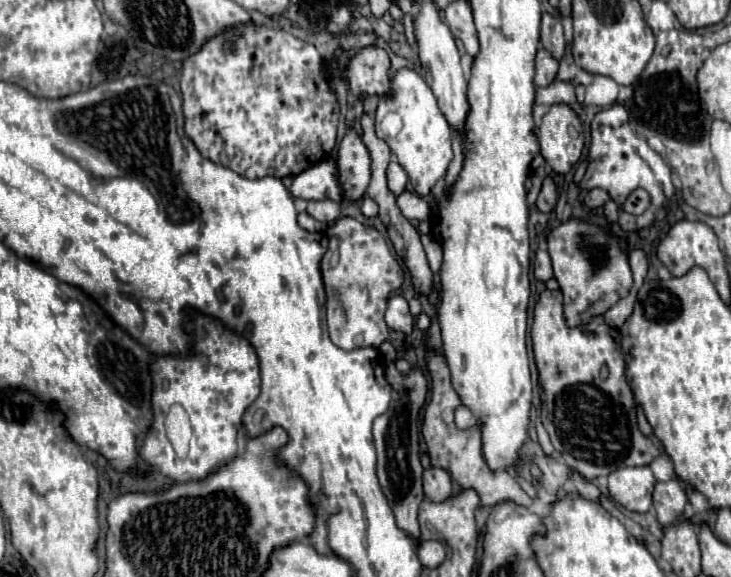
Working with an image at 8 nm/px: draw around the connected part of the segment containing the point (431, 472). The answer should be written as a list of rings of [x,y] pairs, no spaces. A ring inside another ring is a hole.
[[[441,468],[425,470],[423,486],[425,486],[425,500],[429,500],[429,502],[443,502],[453,496],[453,482],[451,482],[449,474]]]

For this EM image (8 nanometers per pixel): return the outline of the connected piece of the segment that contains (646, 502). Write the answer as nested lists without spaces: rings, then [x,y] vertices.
[[[649,466],[617,468],[609,474],[609,494],[623,508],[633,512],[649,512],[655,478]]]

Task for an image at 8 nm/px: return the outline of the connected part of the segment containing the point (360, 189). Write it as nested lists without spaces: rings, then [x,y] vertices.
[[[347,128],[347,134],[339,144],[337,172],[343,188],[343,200],[349,204],[361,200],[371,180],[371,158],[367,146],[353,128]]]

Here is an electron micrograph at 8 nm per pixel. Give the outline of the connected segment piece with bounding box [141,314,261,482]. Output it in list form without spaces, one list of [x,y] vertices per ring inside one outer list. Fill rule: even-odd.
[[[197,314],[187,332],[195,336],[193,352],[189,358],[161,356],[151,366],[153,374],[153,414],[155,424],[147,434],[147,442],[141,450],[145,462],[155,464],[161,474],[169,476],[175,482],[187,480],[205,480],[211,472],[217,472],[223,464],[229,464],[239,456],[239,424],[241,416],[255,402],[261,390],[259,360],[249,340],[229,332],[219,320]],[[173,404],[181,404],[191,418],[193,438],[191,450],[185,460],[179,460],[167,434],[165,434],[165,416]]]

